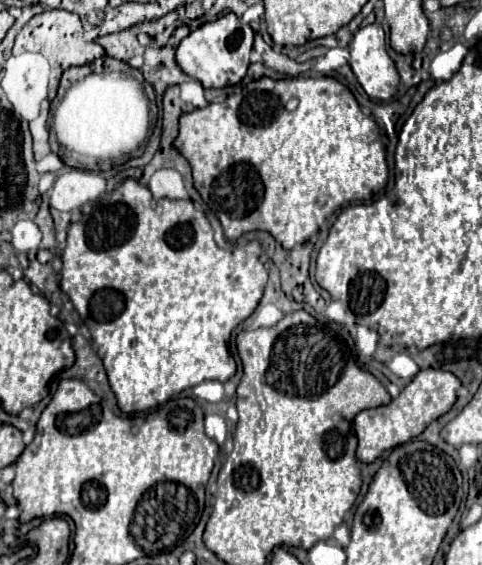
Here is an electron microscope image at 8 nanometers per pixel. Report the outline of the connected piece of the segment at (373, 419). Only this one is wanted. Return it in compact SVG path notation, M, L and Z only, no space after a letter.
M423 369L401 391L401 395L397 399L393 399L389 405L381 405L381 407L375 407L375 409L361 411L353 421L357 439L359 439L357 459L361 459L363 463L373 463L385 451L391 451L393 447L403 445L403 443L411 441L413 437L421 435L423 429L431 421L445 415L453 407L453 403L457 401L457 389L459 387L461 387L461 381L451 371Z

